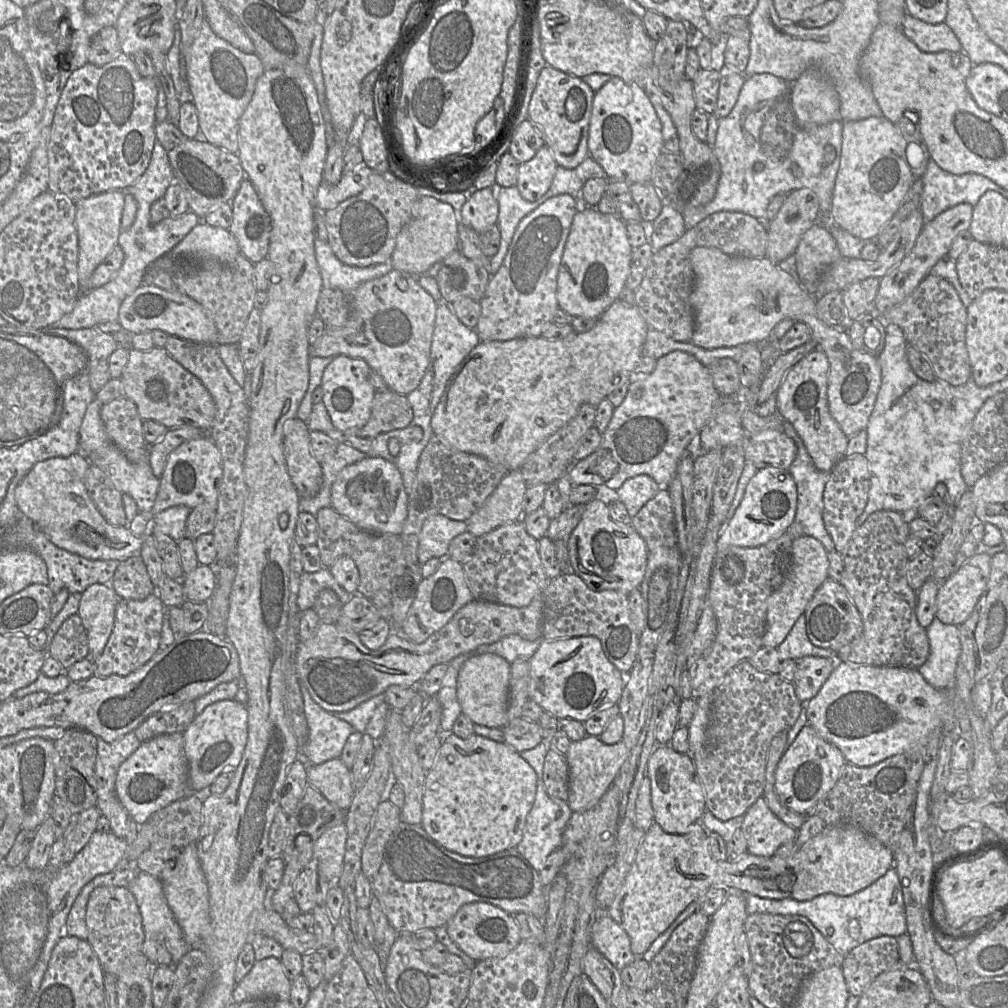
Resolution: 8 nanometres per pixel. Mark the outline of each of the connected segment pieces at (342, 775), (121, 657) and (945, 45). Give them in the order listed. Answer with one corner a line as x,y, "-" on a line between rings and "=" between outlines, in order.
340,758
318,765
307,765
307,769
308,783
331,804
342,810
350,807
355,795
351,769
=
157,592
144,600
120,599
115,610
112,633
102,653
92,659
95,665
95,675
100,677
126,676
146,664
159,651
164,608
=
907,13
901,24
901,31
923,52
962,51
959,39
944,22
928,24

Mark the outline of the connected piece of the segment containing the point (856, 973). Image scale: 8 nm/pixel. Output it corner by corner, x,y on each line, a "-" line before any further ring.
879,936
851,950
841,968
849,994
860,997
876,977
898,966
901,965
897,939

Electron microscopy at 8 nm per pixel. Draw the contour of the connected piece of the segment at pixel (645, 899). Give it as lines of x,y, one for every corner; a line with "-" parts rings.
656,822
646,831
629,873
605,911
628,934
631,950
636,957
641,957
677,916
712,886
723,886
733,891
768,899
791,898
807,901
826,893
839,896
852,895
870,886
894,865
893,852
854,825
825,826
818,835
807,840
794,855
786,859
774,855
763,857
746,853
735,861
718,861
710,853
709,833
700,822
690,825
686,834
666,833

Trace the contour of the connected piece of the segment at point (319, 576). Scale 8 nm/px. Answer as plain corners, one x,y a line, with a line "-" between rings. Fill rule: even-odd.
322,567
316,572
304,571
302,574
297,596
299,610
303,612
313,608
318,593
326,588
333,590
343,604
351,600
352,594
336,582
329,568

